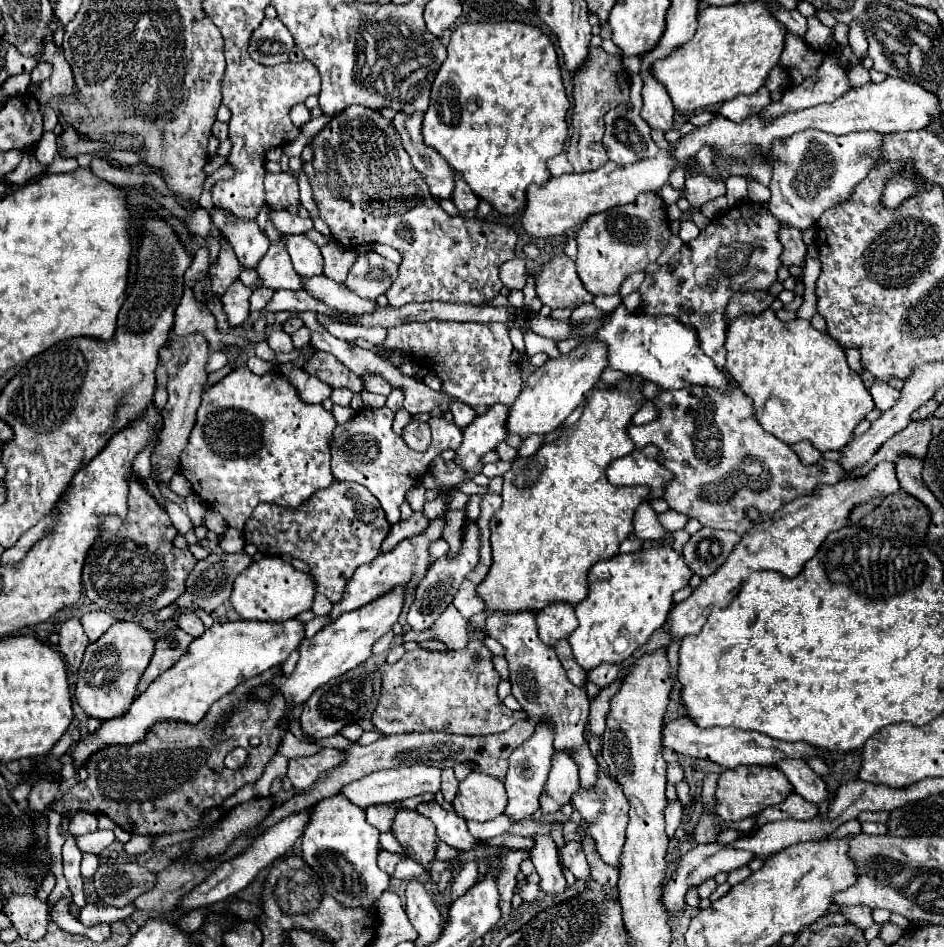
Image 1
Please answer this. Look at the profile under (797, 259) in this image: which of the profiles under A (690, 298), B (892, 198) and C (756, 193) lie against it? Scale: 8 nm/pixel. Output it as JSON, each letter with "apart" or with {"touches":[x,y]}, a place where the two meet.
{"A":{"touches":[781,245]},"B":"apart","C":"apart"}

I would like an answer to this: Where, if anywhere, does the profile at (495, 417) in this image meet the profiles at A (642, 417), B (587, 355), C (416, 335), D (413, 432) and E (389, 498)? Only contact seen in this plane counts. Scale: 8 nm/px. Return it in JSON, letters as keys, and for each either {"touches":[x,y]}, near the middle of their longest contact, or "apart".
{"A":"apart","B":{"touches":[506,421]},"C":{"touches":[500,403]},"D":"apart","E":{"touches":[462,439]}}

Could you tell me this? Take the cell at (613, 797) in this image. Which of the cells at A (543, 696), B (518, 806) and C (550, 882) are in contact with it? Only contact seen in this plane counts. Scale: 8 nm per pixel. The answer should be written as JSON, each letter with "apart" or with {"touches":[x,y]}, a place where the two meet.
{"A":{"touches":[592,782]},"B":"apart","C":"apart"}

